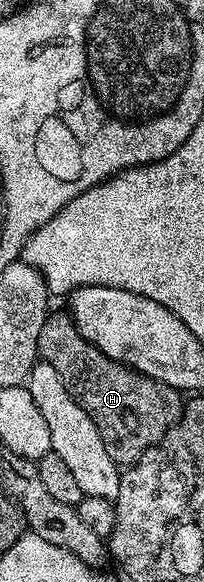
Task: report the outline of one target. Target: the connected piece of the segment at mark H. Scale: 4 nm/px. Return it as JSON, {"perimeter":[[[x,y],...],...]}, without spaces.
{"perimeter":[[[47,314],[44,329],[40,329],[38,357],[41,362],[52,365],[52,369],[56,369],[56,373],[60,373],[60,377],[64,377],[64,385],[68,389],[68,393],[72,393],[72,397],[80,405],[80,409],[84,409],[84,413],[88,413],[88,417],[92,417],[96,429],[100,429],[100,437],[104,441],[104,449],[108,449],[108,457],[112,457],[112,461],[116,464],[129,465],[138,462],[138,458],[149,447],[158,445],[158,442],[168,433],[170,426],[178,422],[178,418],[182,415],[183,392],[174,387],[165,387],[164,384],[156,382],[152,377],[100,353],[100,349],[96,349],[79,333],[69,314]]]}

